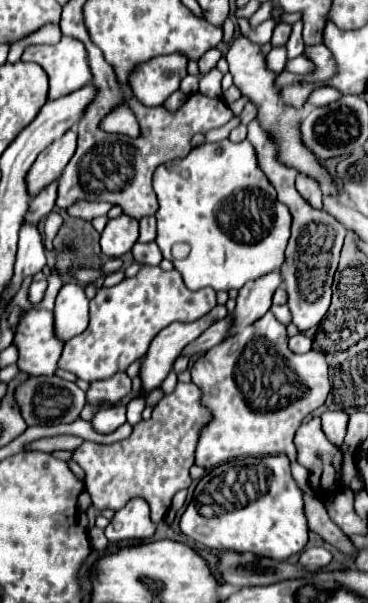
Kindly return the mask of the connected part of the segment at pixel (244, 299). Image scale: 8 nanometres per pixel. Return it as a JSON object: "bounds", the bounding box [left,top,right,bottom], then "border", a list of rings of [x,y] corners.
{"bounds":[230,270,282,336],"border":[[[274,270],[270,272],[270,276],[262,276],[262,280],[252,280],[250,284],[246,284],[246,288],[240,290],[236,298],[238,304],[234,310],[236,322],[230,330],[230,336],[266,314],[266,310],[272,306],[272,294],[278,286],[282,286],[282,274],[280,270]]]}

